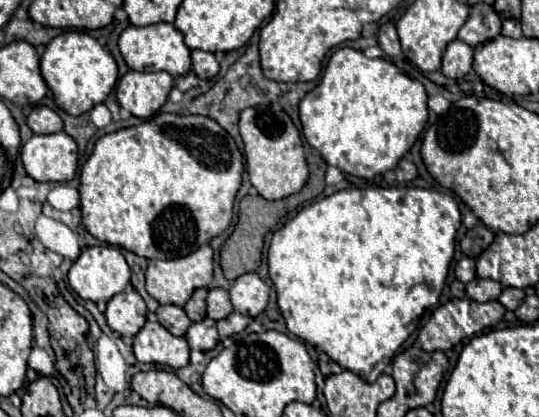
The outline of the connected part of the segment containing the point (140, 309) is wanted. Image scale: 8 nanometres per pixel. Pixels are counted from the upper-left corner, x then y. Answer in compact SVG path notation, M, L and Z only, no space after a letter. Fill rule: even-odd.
M128 284L116 294L104 312L108 326L120 336L134 336L146 322L146 304L142 296Z

